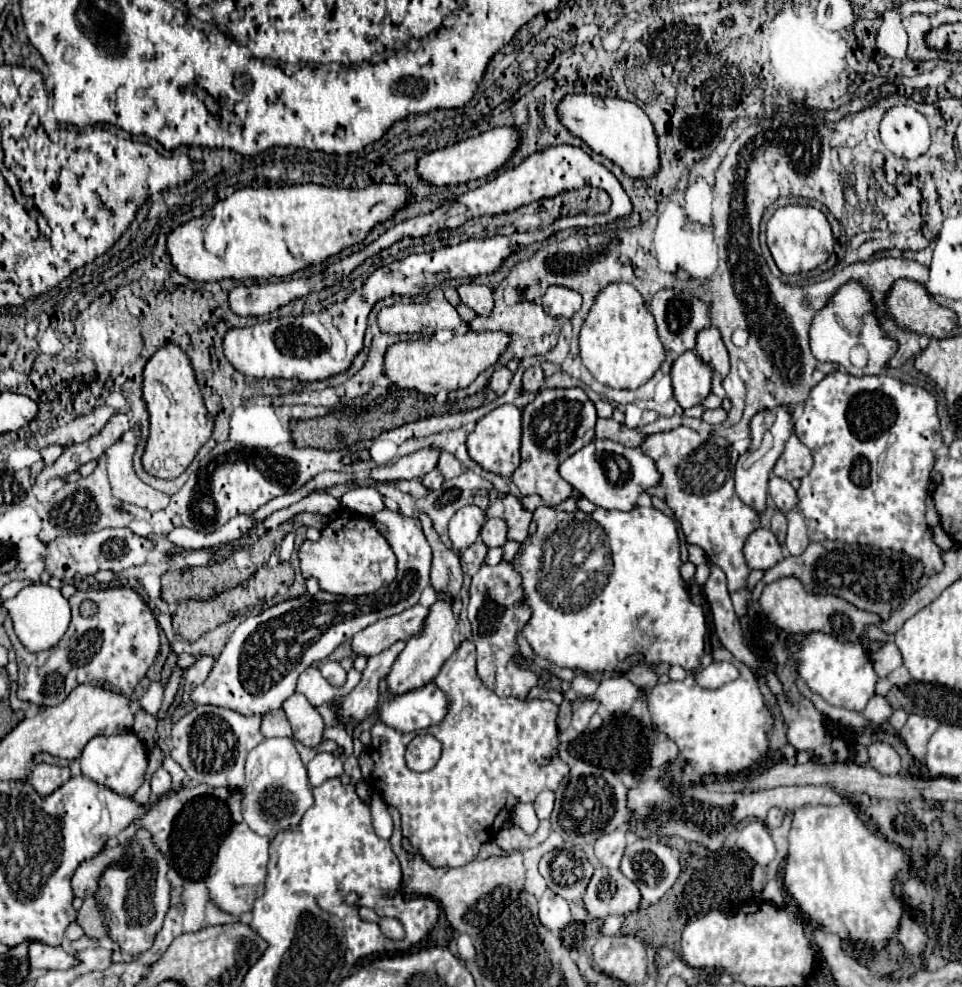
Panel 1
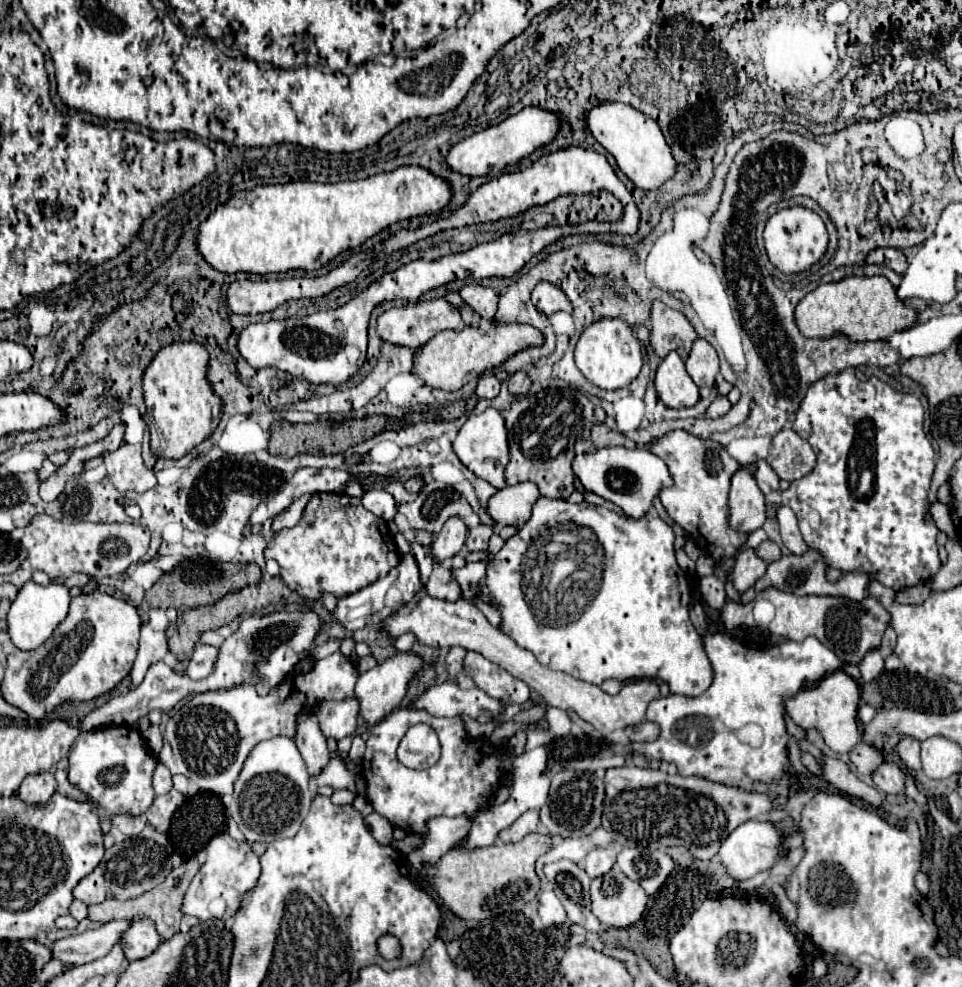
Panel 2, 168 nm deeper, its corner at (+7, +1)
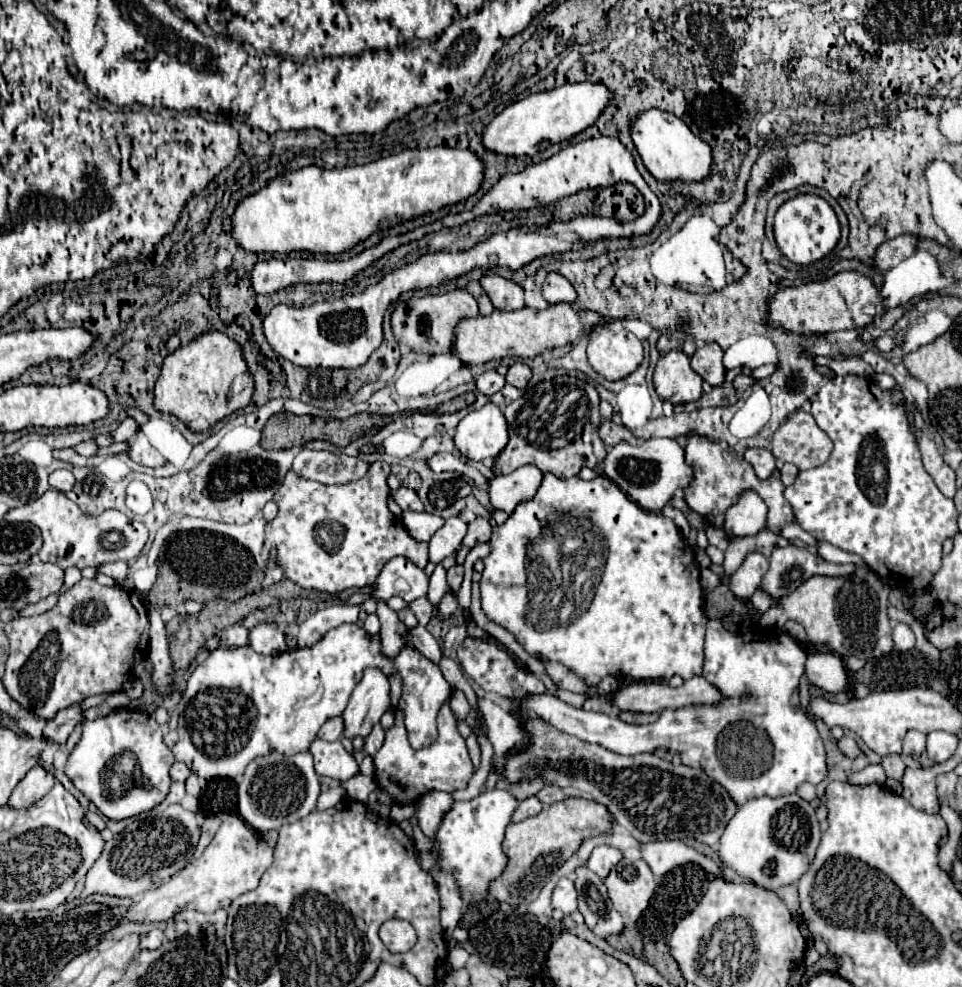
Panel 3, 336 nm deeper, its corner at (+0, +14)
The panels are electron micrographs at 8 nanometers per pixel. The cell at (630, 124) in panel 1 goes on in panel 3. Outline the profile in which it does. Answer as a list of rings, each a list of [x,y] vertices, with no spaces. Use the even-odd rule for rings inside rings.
[[[647,110],[641,114],[633,128],[631,128],[631,138],[637,146],[637,152],[643,158],[643,164],[647,170],[661,182],[703,182],[705,178],[711,176],[713,170],[713,152],[711,146],[695,136],[691,128],[677,118],[675,114],[663,112],[663,110]]]

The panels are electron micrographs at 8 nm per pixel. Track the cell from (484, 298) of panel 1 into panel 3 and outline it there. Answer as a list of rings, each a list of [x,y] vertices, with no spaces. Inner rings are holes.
[[[491,274],[481,278],[481,286],[497,310],[519,310],[525,306],[523,288],[511,280]]]

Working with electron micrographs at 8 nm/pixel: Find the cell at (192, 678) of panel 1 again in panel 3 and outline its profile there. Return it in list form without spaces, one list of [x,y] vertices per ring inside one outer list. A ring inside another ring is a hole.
[[[243,624],[229,626],[217,634],[225,646],[245,646],[249,642],[249,630]]]

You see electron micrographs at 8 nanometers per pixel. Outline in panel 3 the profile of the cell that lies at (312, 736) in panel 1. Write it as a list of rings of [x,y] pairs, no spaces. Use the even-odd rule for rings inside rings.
[[[315,738],[309,752],[315,758],[315,770],[319,776],[345,782],[359,774],[355,758],[343,748],[341,742],[321,742],[319,738]]]

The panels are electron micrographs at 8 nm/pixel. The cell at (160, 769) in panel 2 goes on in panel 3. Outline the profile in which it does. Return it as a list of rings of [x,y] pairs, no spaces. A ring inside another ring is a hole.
[[[175,762],[175,764],[171,766],[171,778],[173,778],[173,780],[185,782],[189,776],[191,776],[191,770],[187,768],[185,762]]]

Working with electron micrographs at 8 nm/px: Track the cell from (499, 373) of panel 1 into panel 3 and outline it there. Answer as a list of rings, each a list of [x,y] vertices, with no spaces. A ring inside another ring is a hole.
[[[489,370],[489,372],[485,372],[485,374],[481,374],[477,378],[477,390],[481,394],[485,394],[487,398],[493,396],[493,394],[497,394],[503,386],[505,386],[505,376],[497,374],[495,370]]]

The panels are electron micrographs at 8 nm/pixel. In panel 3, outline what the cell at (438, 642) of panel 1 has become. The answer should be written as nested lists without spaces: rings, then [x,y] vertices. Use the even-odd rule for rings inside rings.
[[[369,668],[341,714],[345,726],[343,736],[349,740],[355,736],[367,738],[371,728],[381,720],[389,706],[389,680],[385,674],[381,674],[381,670]]]

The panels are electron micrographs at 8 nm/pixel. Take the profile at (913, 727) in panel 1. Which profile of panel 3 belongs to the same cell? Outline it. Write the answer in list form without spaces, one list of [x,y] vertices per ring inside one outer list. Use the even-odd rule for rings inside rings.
[[[909,730],[903,740],[903,754],[917,758],[917,756],[921,756],[923,750],[925,750],[925,734],[917,732],[917,730]]]

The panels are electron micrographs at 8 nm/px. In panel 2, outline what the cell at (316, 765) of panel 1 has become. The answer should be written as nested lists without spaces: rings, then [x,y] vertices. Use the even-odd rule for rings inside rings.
[[[332,757],[328,761],[328,765],[316,777],[312,777],[312,785],[316,785],[316,787],[330,785],[334,789],[350,789],[350,791],[356,791],[354,777],[348,773],[348,769],[344,767],[344,763],[340,759],[336,759],[336,757]]]

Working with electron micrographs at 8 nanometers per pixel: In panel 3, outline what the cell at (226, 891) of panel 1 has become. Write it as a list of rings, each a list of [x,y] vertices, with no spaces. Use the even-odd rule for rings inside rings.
[[[227,814],[215,838],[205,848],[205,852],[193,862],[189,862],[189,866],[185,866],[173,878],[145,892],[143,898],[137,900],[127,914],[119,916],[119,922],[123,918],[129,918],[131,922],[151,924],[151,922],[171,920],[175,918],[177,912],[185,908],[207,912],[207,914],[215,912],[217,908],[229,908],[229,904],[235,898],[259,886],[259,880],[263,872],[271,866],[271,862],[273,862],[273,848],[239,816]]]

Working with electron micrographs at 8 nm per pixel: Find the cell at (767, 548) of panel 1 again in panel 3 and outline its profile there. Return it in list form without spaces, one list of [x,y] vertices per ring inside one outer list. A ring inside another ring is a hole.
[[[759,552],[747,554],[743,564],[733,572],[729,580],[729,590],[733,592],[733,596],[741,602],[749,600],[753,592],[761,586],[761,578],[767,568],[769,568],[769,560],[763,554]]]

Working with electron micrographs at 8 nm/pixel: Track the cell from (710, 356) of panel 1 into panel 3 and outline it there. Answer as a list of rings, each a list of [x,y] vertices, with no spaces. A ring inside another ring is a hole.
[[[709,344],[703,348],[697,348],[691,356],[691,368],[711,386],[721,386],[725,380],[725,368],[723,368],[723,350],[719,344]]]

